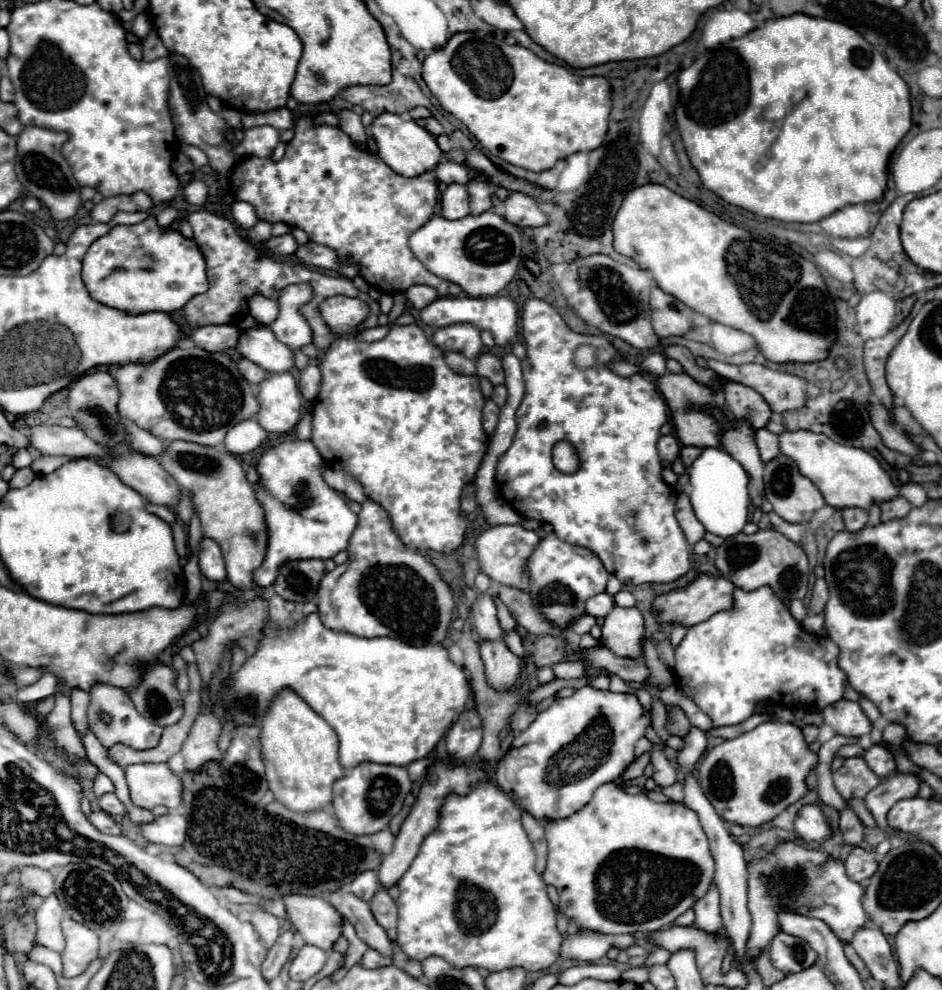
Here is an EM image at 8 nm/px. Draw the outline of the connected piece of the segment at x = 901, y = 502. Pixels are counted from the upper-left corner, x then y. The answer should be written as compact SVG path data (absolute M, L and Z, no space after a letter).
M895 498L895 500L889 500L889 502L883 502L881 504L881 522L889 522L889 520L895 520L895 518L903 518L909 514L913 506L905 500L905 498Z

